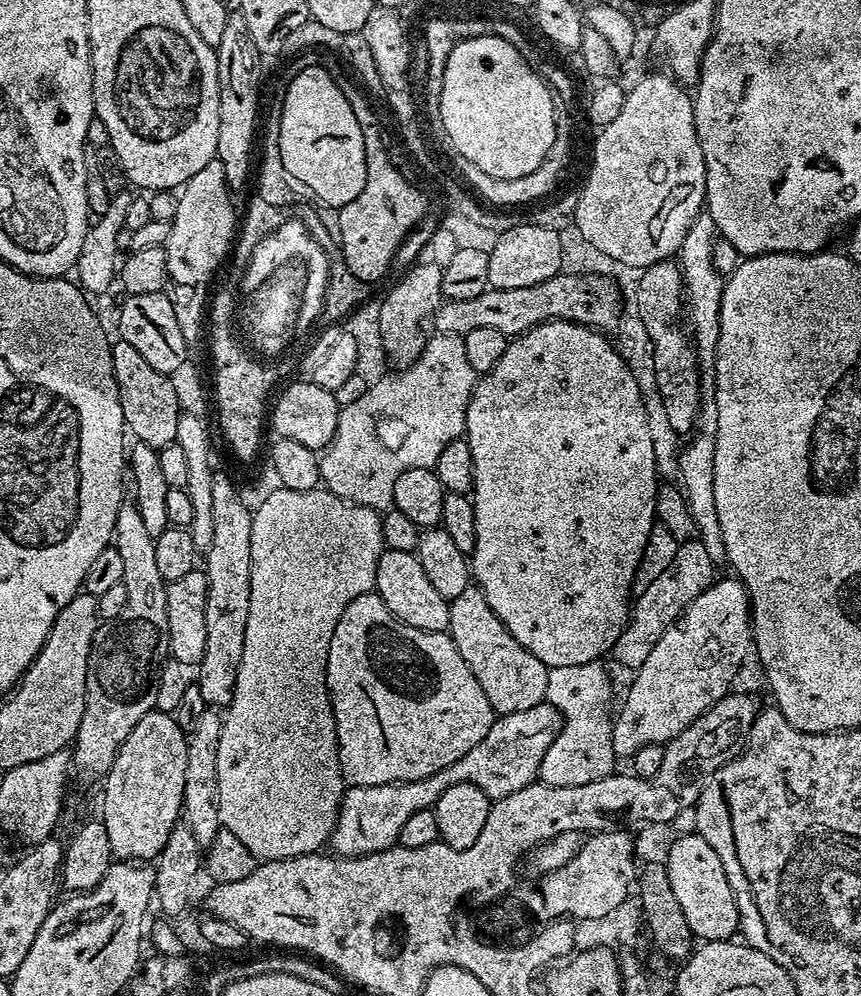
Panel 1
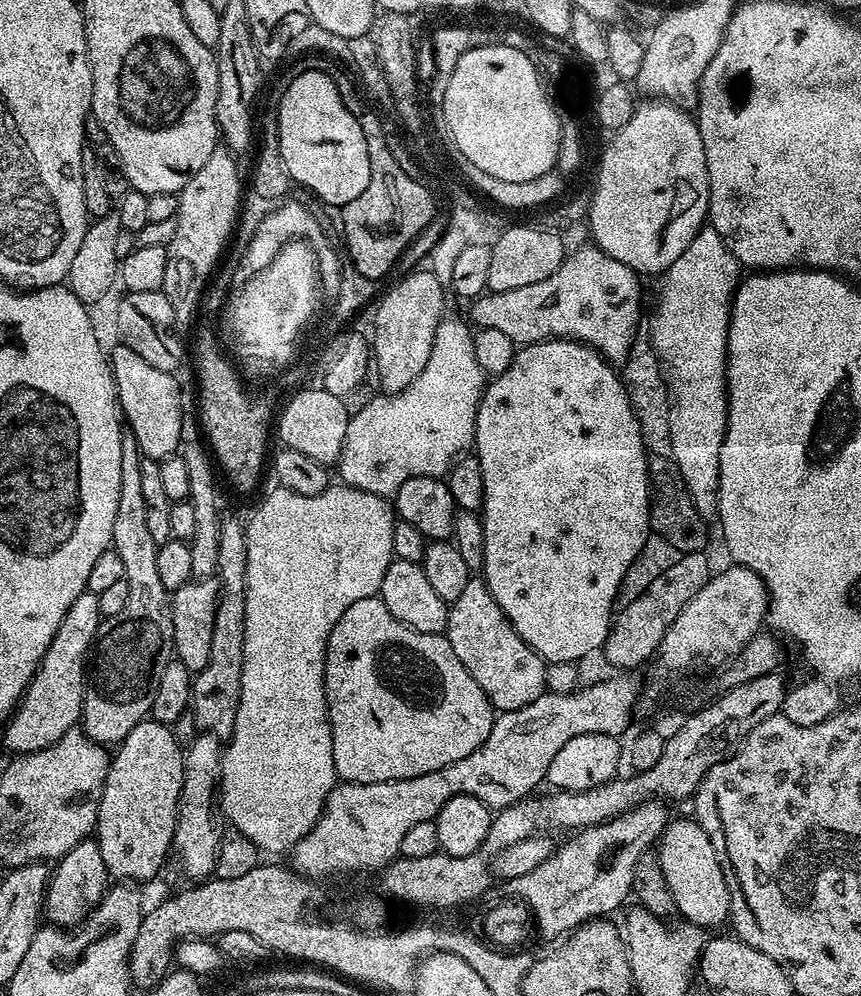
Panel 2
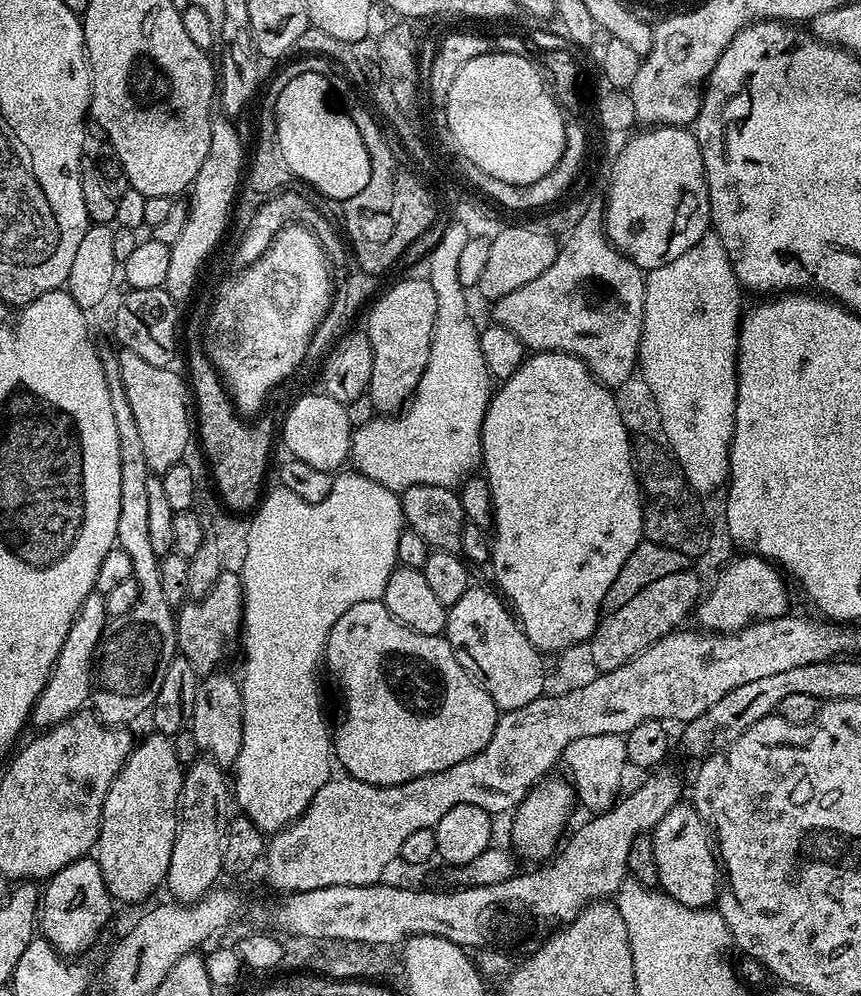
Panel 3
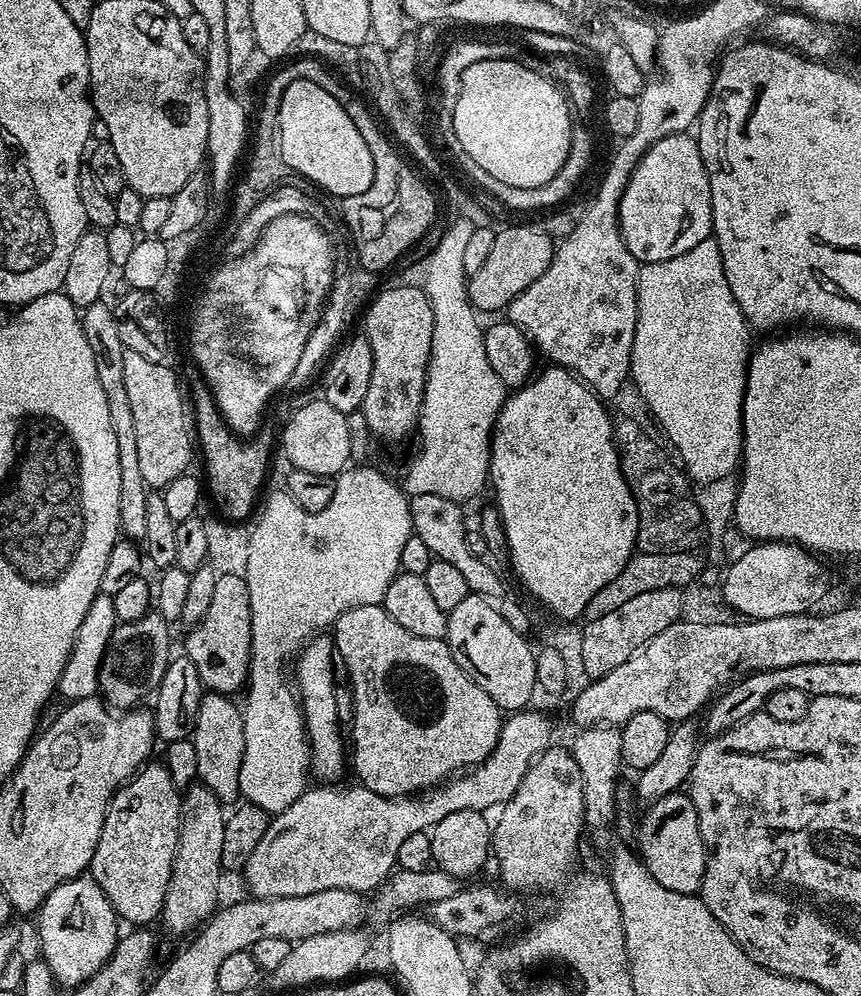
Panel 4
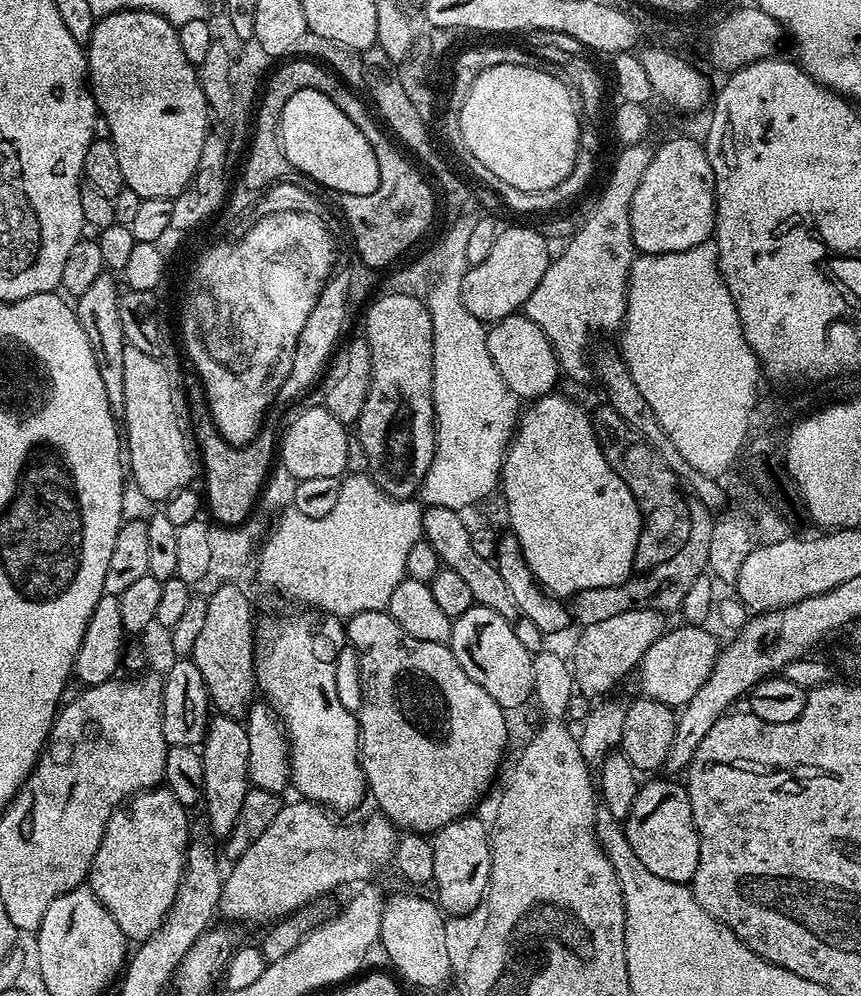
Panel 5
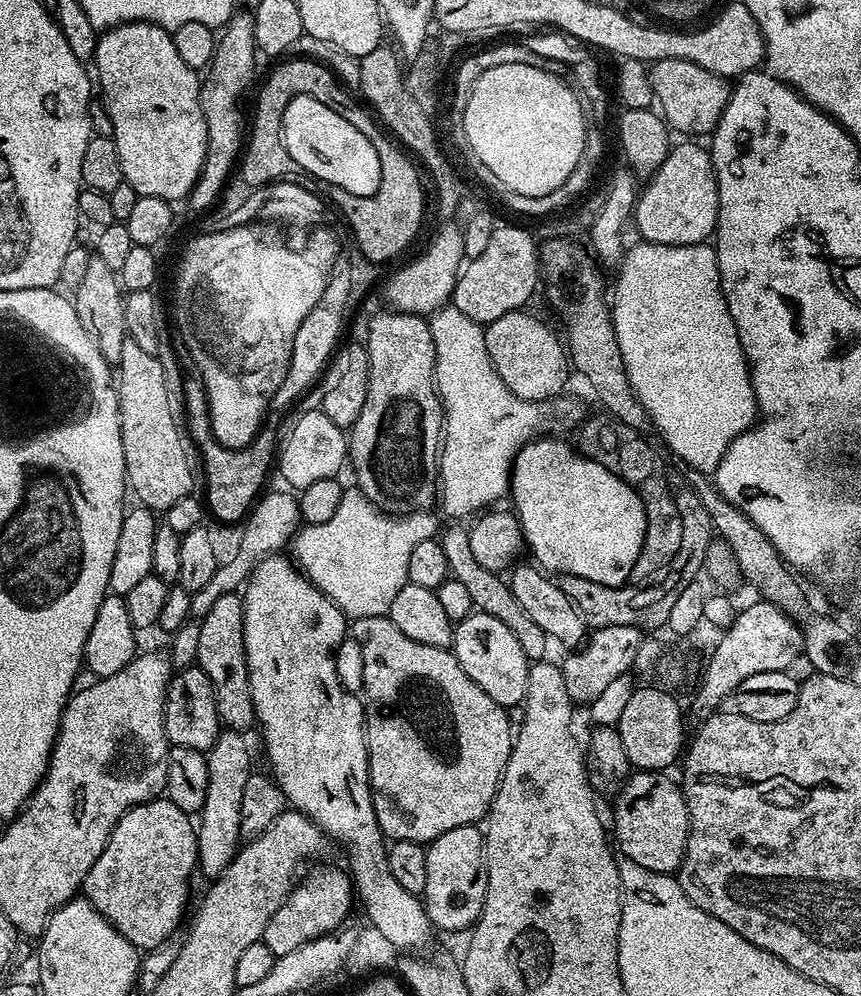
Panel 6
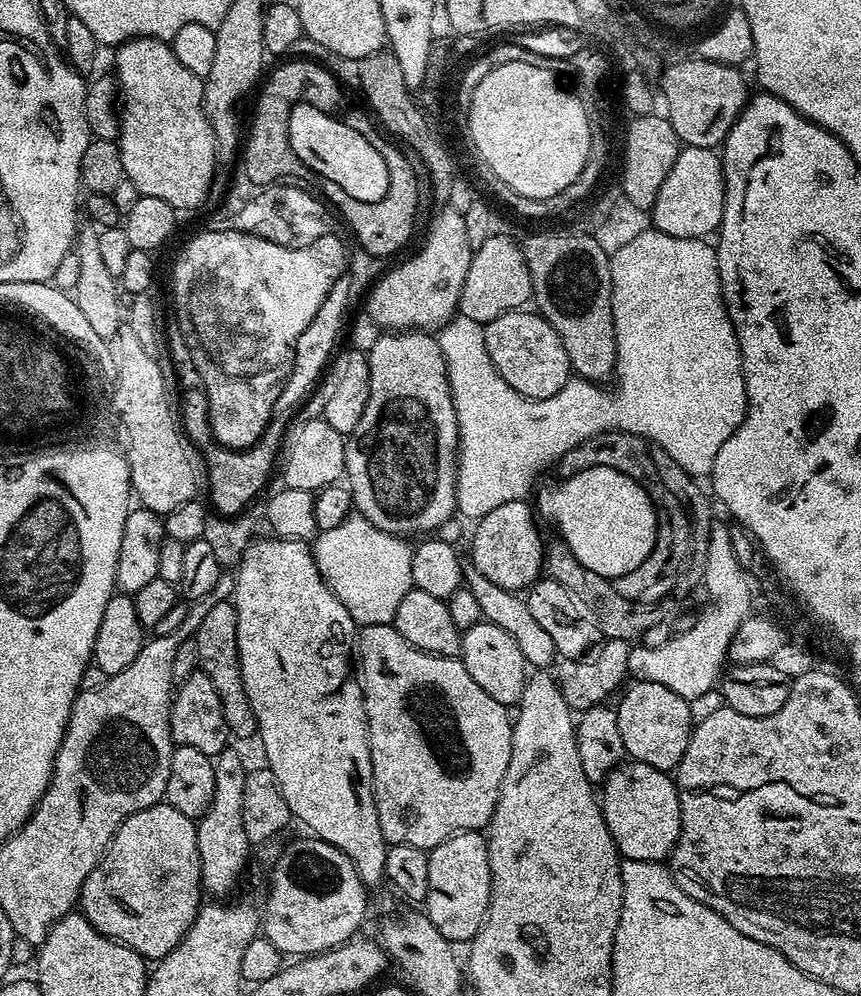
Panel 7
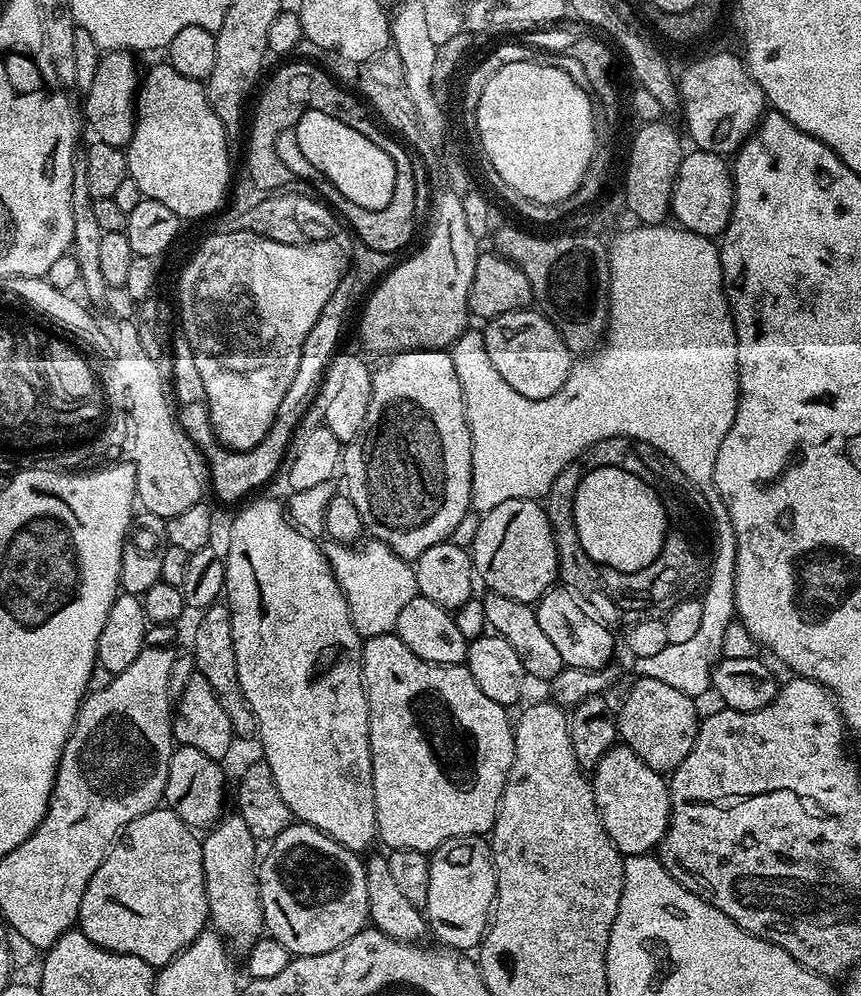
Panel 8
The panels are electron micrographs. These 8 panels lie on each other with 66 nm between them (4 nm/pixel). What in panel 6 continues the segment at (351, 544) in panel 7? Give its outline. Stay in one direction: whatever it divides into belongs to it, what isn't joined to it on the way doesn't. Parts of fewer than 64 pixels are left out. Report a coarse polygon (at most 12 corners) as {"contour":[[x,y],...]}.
{"contour":[[355,486],[294,536],[299,567],[352,620],[408,583],[424,510],[385,514]]}

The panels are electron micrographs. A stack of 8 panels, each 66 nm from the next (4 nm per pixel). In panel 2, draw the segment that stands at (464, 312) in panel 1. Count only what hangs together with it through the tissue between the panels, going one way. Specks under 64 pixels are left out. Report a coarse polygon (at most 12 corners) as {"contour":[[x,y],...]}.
{"contour":[[595,246],[542,282],[485,291],[473,325],[576,340],[623,365],[640,280]]}

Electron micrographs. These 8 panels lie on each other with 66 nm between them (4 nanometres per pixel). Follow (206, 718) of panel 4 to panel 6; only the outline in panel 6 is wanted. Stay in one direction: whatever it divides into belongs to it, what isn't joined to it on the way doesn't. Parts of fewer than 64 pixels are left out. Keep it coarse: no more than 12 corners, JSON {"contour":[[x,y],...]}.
{"contour":[[239,732],[206,753],[199,871],[219,878],[242,844],[242,794],[254,775]]}

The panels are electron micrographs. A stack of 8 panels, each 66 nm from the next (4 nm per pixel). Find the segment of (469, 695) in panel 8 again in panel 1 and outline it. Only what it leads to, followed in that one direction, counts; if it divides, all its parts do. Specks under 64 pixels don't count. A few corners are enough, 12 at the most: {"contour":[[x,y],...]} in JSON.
{"contour":[[375,591],[326,687],[345,785],[458,762],[496,721],[447,631]]}

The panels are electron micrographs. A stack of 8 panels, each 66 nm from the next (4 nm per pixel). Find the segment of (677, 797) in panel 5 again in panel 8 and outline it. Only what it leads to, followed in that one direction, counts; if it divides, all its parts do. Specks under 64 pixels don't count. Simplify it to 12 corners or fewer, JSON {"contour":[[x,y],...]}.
{"contour":[[617,742],[591,769],[621,856],[659,849],[669,781]]}

